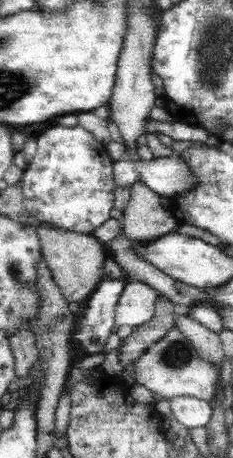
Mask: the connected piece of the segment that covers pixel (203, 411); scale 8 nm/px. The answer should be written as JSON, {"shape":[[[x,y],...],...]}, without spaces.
{"shape":[[[175,396],[169,400],[176,421],[184,427],[203,427],[211,419],[211,404],[208,400],[189,396]]]}

